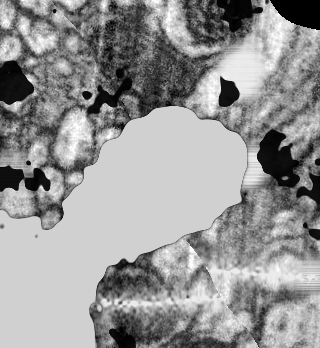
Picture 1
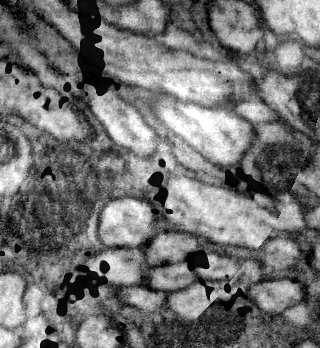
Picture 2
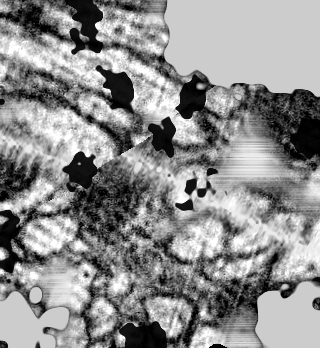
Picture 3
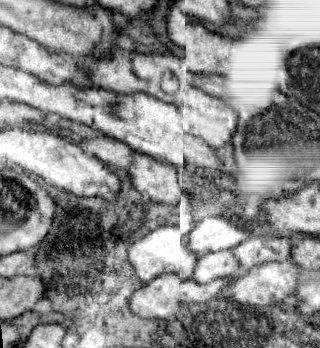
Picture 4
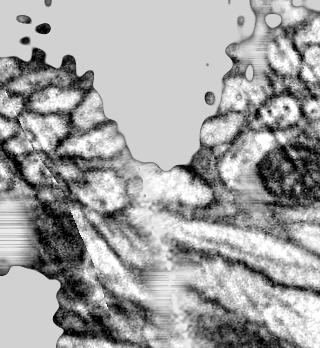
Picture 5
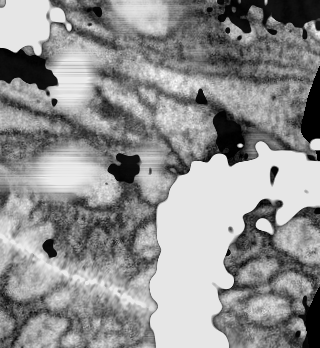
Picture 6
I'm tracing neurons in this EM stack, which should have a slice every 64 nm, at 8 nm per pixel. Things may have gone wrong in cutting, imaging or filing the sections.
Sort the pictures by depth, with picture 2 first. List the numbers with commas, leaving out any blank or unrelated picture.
2, 1, 4, 3, 6, 5

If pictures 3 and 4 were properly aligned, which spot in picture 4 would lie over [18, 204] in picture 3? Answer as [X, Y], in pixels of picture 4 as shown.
[19, 242]

